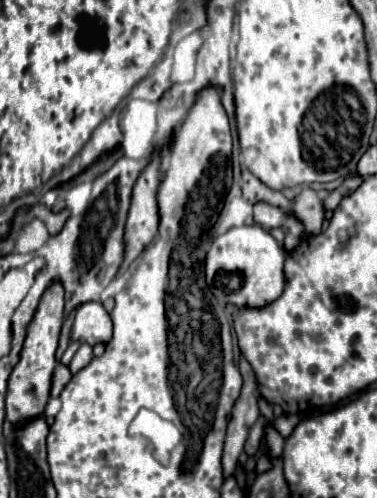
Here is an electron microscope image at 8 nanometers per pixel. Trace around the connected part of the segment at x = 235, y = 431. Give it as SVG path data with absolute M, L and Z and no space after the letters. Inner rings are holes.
M240 356L238 362L240 374L244 378L242 392L232 408L232 418L228 422L228 434L226 434L226 444L224 444L224 456L222 456L222 466L224 466L224 476L232 476L236 470L238 456L244 450L244 442L248 438L250 426L258 420L258 384L256 384L256 374L248 360Z

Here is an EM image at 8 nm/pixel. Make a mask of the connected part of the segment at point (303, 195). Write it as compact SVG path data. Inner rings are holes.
M306 188L306 190L300 192L300 196L296 198L296 204L294 204L292 212L304 224L306 234L316 236L320 232L326 210L324 210L324 204L322 204L320 196L312 188Z

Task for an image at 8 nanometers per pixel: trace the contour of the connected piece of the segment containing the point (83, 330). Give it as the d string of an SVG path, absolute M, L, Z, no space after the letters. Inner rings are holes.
M88 302L76 310L72 324L72 340L88 342L90 346L98 342L108 342L112 338L112 318L98 302Z

